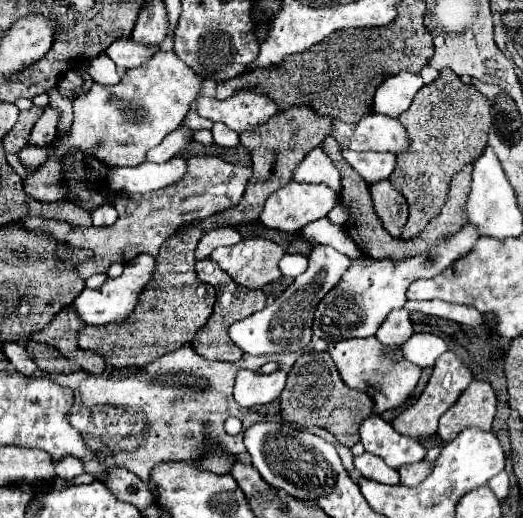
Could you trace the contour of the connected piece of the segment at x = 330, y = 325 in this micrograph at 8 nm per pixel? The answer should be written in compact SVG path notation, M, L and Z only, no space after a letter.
M317 219L303 227L303 235L315 243L325 243L337 249L339 253L347 255L351 265L347 273L343 275L341 283L331 289L319 303L315 311L315 321L313 321L313 333L325 341L343 341L349 337L371 337L377 333L379 325L387 319L387 313L393 309L401 309L407 301L407 289L413 281L423 279L423 277L435 277L449 269L455 261L463 259L475 243L479 241L479 229L475 225L463 225L459 231L449 233L443 237L435 247L431 247L425 253L419 253L415 257L405 257L403 261L395 259L375 259L369 255L363 255L353 239L347 235L343 225L335 225L329 219Z

